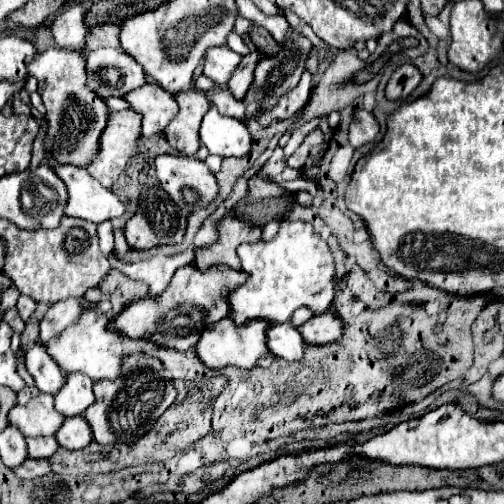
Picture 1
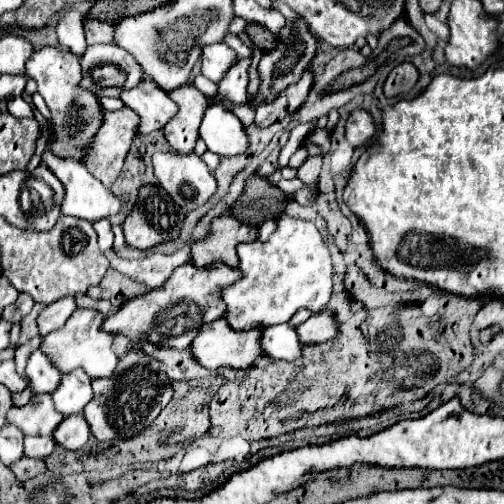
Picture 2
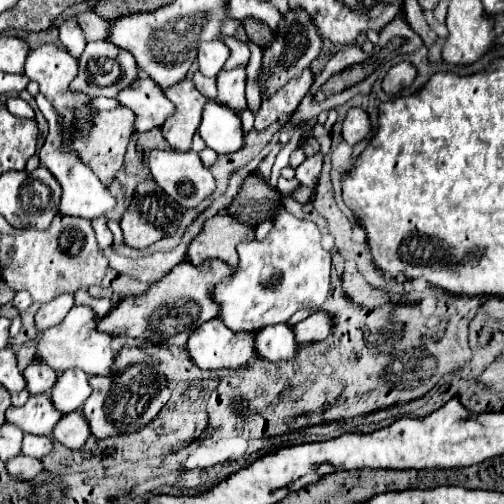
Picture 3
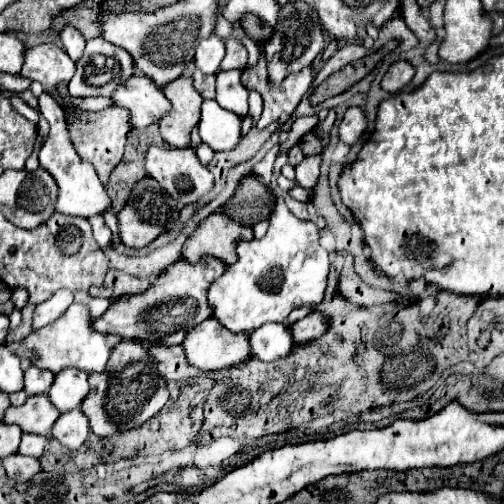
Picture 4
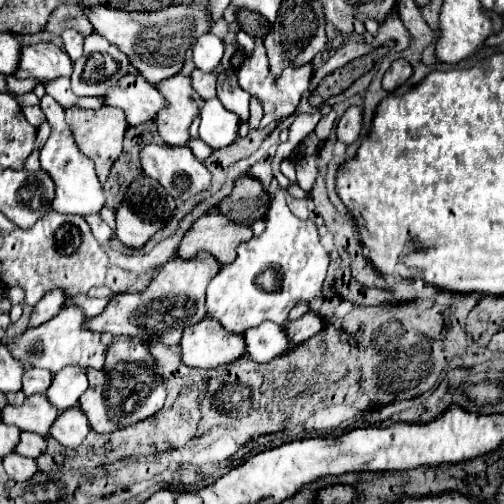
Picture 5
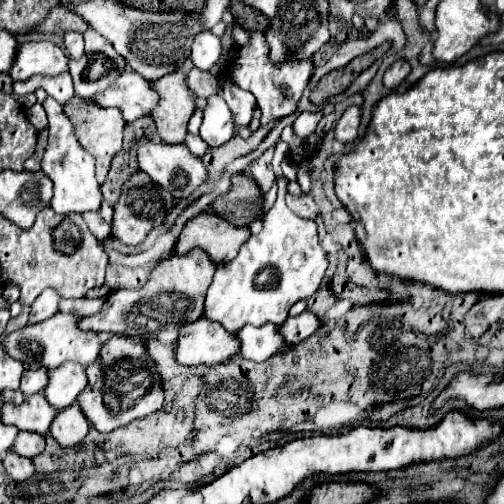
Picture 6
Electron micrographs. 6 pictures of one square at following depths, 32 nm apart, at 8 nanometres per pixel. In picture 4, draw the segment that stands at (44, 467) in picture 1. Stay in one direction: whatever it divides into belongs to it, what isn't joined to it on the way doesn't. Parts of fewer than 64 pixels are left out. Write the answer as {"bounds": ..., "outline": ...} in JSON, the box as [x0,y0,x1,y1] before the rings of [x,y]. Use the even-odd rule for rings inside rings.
{"bounds":[4,454,42,482],"outline":[[[12,454],[12,456],[6,456],[4,458],[4,470],[6,470],[6,474],[12,480],[16,480],[16,482],[28,482],[42,468],[40,468],[40,462],[36,458]]]}

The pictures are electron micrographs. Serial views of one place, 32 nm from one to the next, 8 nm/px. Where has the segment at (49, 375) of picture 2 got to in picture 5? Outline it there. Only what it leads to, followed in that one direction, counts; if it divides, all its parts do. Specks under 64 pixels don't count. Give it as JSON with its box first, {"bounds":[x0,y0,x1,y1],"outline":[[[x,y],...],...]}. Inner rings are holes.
{"bounds":[22,368,52,396],"outline":[[[30,368],[30,370],[24,372],[24,378],[22,378],[22,392],[24,392],[26,396],[38,394],[38,392],[46,392],[50,378],[52,378],[52,374],[50,374],[48,370]]]}

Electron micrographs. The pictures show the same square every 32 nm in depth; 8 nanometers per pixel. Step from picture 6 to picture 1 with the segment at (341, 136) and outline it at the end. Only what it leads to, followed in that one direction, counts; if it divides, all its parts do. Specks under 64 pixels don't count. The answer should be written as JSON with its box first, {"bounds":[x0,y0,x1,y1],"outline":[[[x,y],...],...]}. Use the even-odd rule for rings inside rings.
{"bounds":[348,110,378,148],"outline":[[[356,110],[354,118],[348,126],[348,140],[354,148],[364,146],[366,142],[374,140],[378,134],[378,122],[376,118],[366,110]]]}

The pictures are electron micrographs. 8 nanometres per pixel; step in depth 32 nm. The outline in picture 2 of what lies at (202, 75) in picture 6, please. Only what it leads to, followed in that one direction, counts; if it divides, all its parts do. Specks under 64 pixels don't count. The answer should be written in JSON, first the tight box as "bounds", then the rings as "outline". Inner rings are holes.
{"bounds":[194,74,218,98],"outline":[[[198,74],[198,76],[194,78],[194,86],[196,86],[196,88],[198,88],[206,98],[214,98],[214,96],[216,96],[216,90],[218,90],[216,82],[208,80],[208,78],[202,76],[202,74]]]}

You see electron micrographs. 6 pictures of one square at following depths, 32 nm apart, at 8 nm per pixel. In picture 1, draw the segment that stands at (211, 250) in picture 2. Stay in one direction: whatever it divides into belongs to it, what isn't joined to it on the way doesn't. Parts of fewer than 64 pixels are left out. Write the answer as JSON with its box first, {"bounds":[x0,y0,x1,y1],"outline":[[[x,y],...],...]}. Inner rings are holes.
{"bounds":[196,216,260,270],"outline":[[[224,216],[216,224],[218,240],[208,248],[196,250],[196,268],[210,268],[212,264],[228,264],[230,268],[240,270],[240,262],[236,256],[236,248],[242,242],[258,242],[260,240],[260,228],[252,224],[244,224],[238,218]]]}

